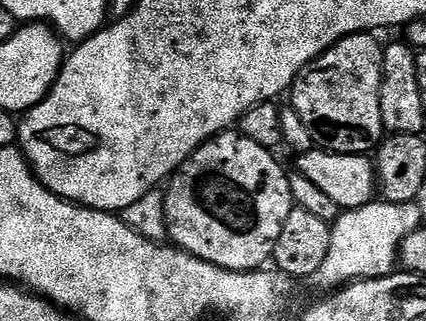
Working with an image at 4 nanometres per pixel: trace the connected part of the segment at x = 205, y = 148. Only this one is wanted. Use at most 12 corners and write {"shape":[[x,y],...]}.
{"shape":[[222,131],[164,188],[172,246],[264,268],[295,206],[270,148]]}

